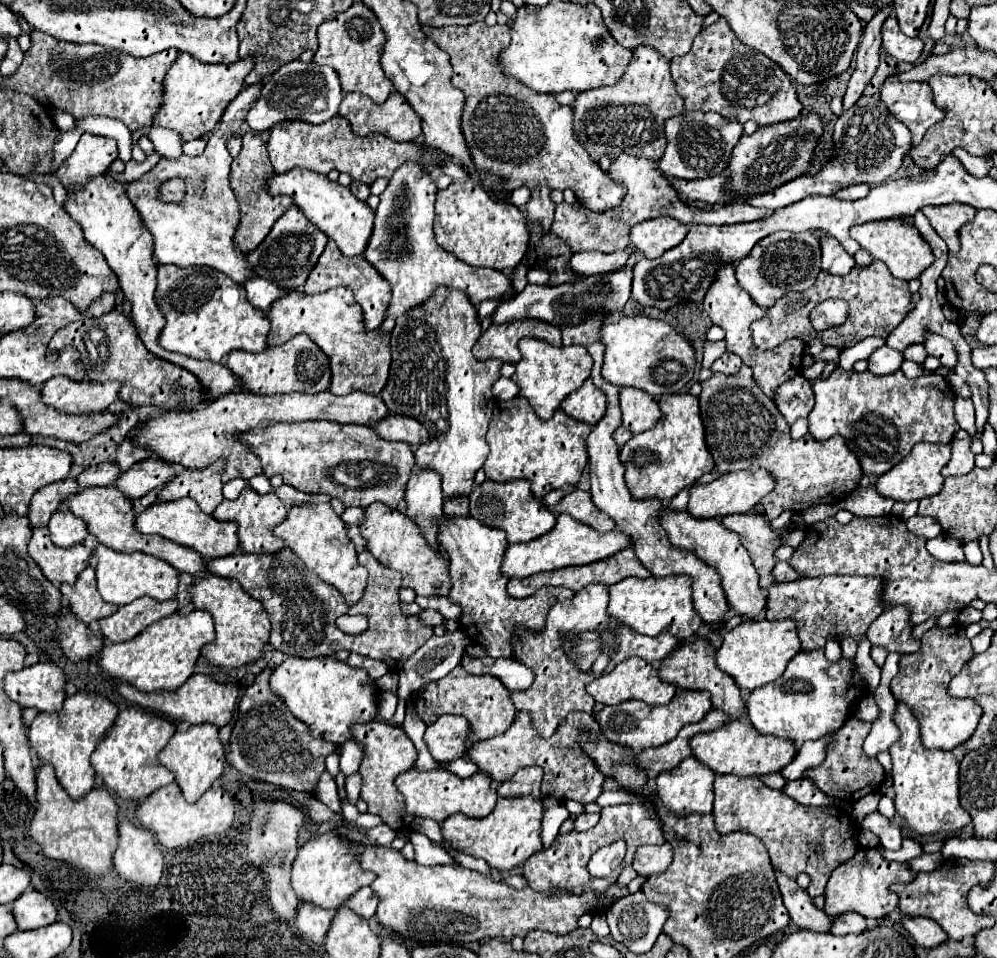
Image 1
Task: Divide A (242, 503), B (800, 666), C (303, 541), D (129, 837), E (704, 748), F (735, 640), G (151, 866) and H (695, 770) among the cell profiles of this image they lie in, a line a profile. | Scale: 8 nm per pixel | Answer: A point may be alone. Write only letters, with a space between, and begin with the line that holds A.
A
B
C
D G
E
F
H

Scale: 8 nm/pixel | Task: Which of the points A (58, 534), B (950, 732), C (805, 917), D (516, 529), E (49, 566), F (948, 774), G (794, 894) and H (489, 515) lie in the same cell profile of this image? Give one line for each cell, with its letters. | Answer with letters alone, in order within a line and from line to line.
A
B
C G
D H
E
F

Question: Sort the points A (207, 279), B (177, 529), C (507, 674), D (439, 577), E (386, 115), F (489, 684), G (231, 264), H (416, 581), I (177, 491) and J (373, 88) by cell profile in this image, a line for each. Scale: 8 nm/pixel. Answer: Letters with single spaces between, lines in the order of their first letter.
A
B
C
D H
E
F
G
I
J

